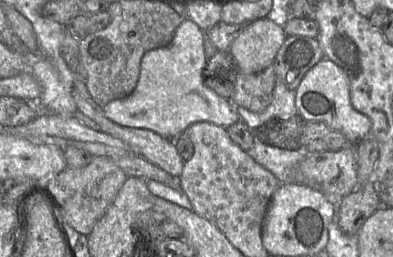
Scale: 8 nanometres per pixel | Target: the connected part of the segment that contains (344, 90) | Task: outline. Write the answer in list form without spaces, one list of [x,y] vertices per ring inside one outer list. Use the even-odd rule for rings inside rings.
[[[328,58],[321,59],[302,78],[296,90],[296,108],[304,120],[323,122],[341,132],[352,143],[368,136],[371,120],[351,103],[350,80],[345,71]]]

